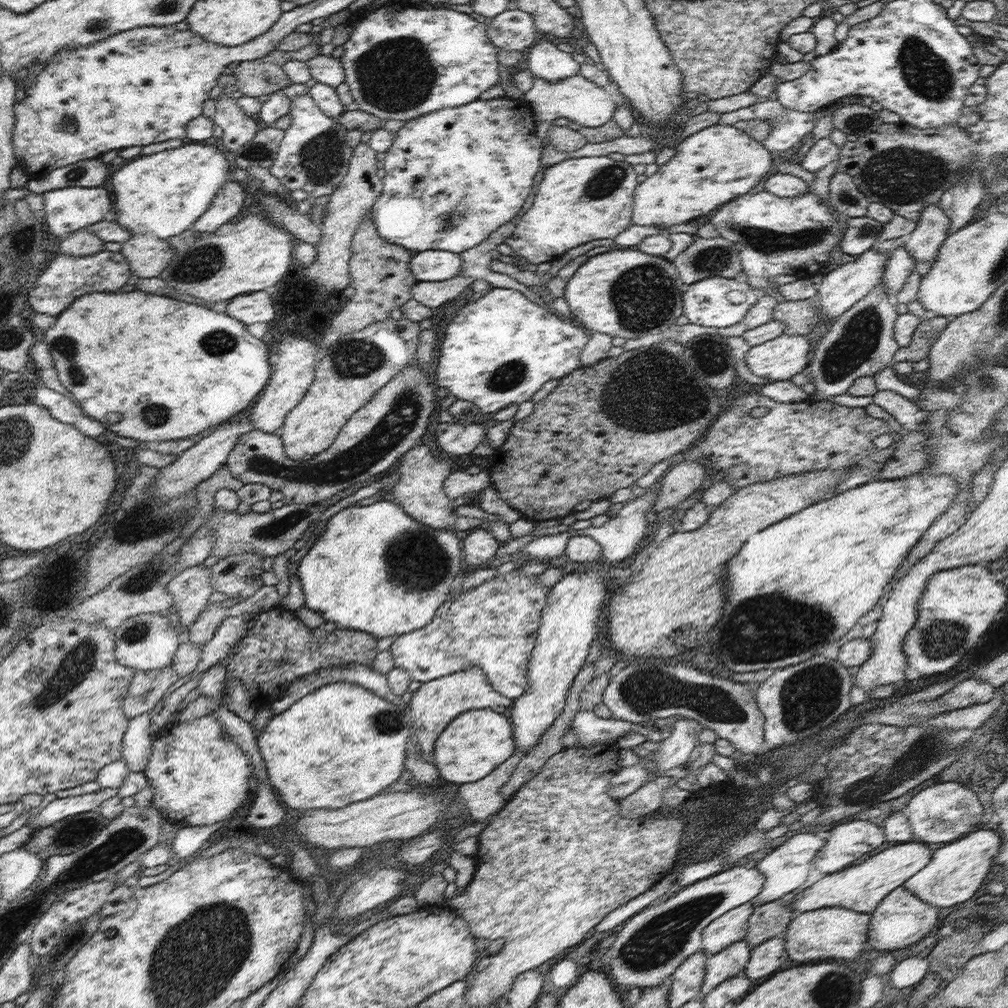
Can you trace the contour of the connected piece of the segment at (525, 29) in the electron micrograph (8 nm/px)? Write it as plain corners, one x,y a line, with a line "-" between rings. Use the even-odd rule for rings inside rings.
511,6
486,24
487,37
502,50
528,48
536,38
536,27
531,14

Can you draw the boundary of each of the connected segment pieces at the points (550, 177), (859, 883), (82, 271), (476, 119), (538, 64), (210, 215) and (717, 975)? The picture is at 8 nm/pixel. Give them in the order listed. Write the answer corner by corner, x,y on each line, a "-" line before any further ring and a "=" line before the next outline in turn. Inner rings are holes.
618,156
572,157
558,162
546,169
534,204
524,210
524,216
516,224
516,230
507,239
510,248
518,256
523,256
532,264
550,265
571,248
580,244
602,239
616,239
618,234
631,227
634,208
634,190
639,186
632,164
=
918,842
898,844
888,850
877,850
869,855
872,858
868,858
866,862
826,875
816,884
804,889
795,898
793,908
796,908
798,912
806,912
806,910
816,910
816,908
824,908
824,906
842,906
842,908
852,908
856,912
872,914
878,908
878,904
894,888
902,886
908,878
918,874
930,862
932,855
933,852
928,846
918,844
=
102,249
96,254
78,256
60,253
58,258
50,262
50,266
44,270
44,274
37,279
34,288
30,289
27,301
31,304
34,312
49,314
57,317
64,312
76,298
90,292
114,292
120,290
126,282
131,282
132,274
129,264
124,255
119,252
112,252
=
478,98
462,106
407,120
395,132
395,140
381,164
386,170
383,190
371,206
378,235
385,242
399,244
413,253
434,248
462,254
478,246
524,209
534,177
540,171
542,150
542,138
537,135
532,109
524,98
=
548,40
532,46
528,54
528,71
533,76
556,82
580,73
580,65
572,57
572,52
559,50
556,46
=
228,180
220,190
214,200
210,203
205,214
193,225
193,230
197,234
214,234
218,226
232,220
244,204
246,198
244,183
232,182
=
742,939
723,948
718,954
711,955
707,959
704,982
697,998
702,1000
718,984
742,974
749,963
752,949
745,939

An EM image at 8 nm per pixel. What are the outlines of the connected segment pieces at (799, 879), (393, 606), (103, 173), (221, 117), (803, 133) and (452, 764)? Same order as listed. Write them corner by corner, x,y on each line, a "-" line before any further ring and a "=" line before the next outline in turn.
816,834
792,836
786,844
778,846
772,854
768,854
764,860
760,860
756,868
764,874
766,880
760,894
754,898
753,902
756,902
756,904
769,903
788,894
788,892
796,891
798,886
808,878
813,858
825,845
825,841
824,838
820,838
=
394,500
369,502
351,504
330,517
322,536
300,561
297,576
304,594
303,606
319,612
325,626
362,630
380,641
428,626
437,608
452,594
452,581
464,558
456,531
428,527
408,516
=
102,158
80,160
54,170
42,180
30,179
26,188
32,193
44,193
70,186
94,188
100,186
106,180
106,176
108,176
108,166
=
222,94
215,103
213,122
222,127
222,150
236,153
247,142
250,142
258,131
256,117
248,116
236,103
236,99
=
771,97
760,103
740,108
736,111
722,113
717,120
720,124
736,124
739,120
762,119
773,124
772,132
762,144
768,152
784,152
798,146
806,136
812,135
817,123
813,112
790,110
=
490,708
463,712
440,733
434,745
436,769
443,782
466,784
476,782
491,774
506,762
516,749
513,726
508,713
501,714

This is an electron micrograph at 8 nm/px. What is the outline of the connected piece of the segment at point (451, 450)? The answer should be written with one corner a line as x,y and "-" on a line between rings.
442,422
436,430
438,445
448,456
470,454
478,445
488,442
488,426
477,423

